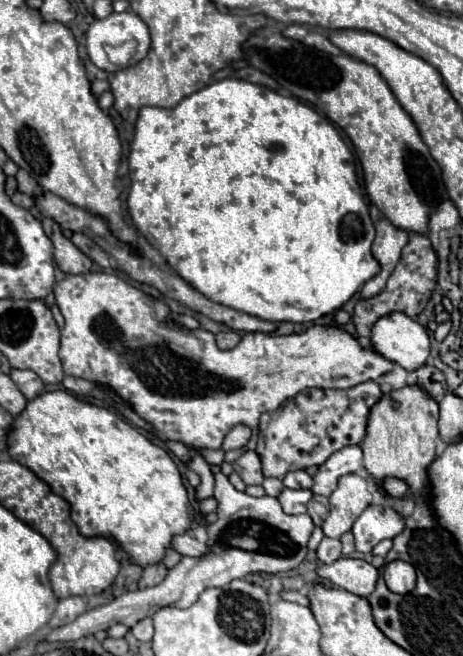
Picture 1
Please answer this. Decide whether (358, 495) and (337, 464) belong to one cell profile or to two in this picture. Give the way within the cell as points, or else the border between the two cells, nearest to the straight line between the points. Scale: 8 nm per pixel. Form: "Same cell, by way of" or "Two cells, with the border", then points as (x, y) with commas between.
Two cells, with the border (329, 497), (337, 489), (338, 481), (344, 475), (349, 475), (350, 473), (359, 473)

